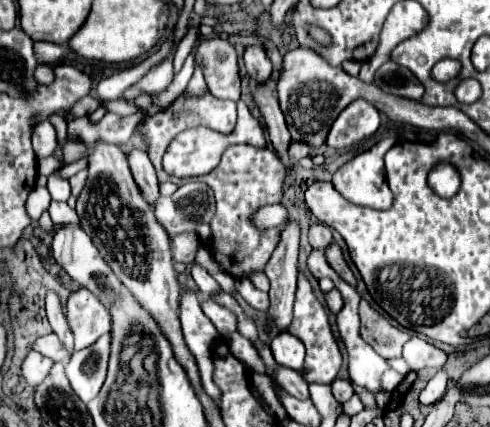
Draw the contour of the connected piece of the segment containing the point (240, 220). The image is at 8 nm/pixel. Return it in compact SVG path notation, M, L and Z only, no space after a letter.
M248 144L230 146L222 162L214 168L214 174L202 176L204 182L216 194L216 216L210 222L212 228L212 258L232 278L250 278L254 272L264 270L270 254L280 240L280 228L260 232L252 226L252 214L266 204L278 204L282 198L284 164L268 148L254 148Z

